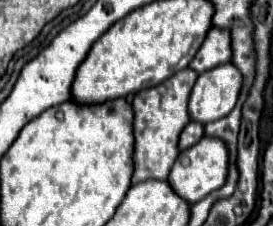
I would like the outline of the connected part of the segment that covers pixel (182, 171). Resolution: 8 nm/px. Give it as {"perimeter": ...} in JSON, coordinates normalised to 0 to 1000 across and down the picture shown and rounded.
{"perimeter":[[[740,606],[696,659],[659,668],[652,704],[637,712],[637,730],[623,748],[615,810],[645,836],[645,863],[674,872],[674,889],[711,907],[718,889],[747,881],[762,854],[806,836],[828,801],[828,774],[835,774],[835,659],[828,659],[821,624],[806,624],[791,606]]]}

